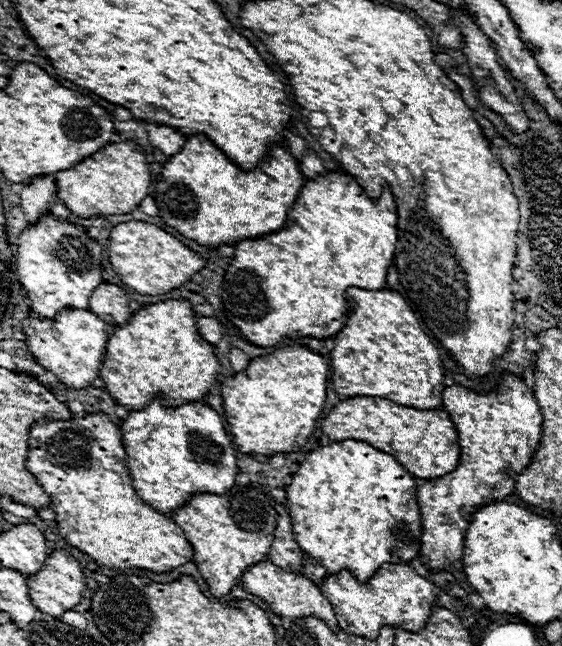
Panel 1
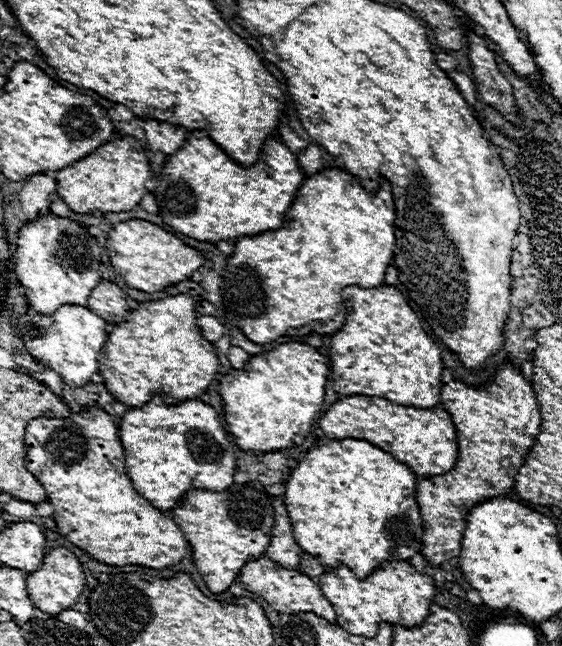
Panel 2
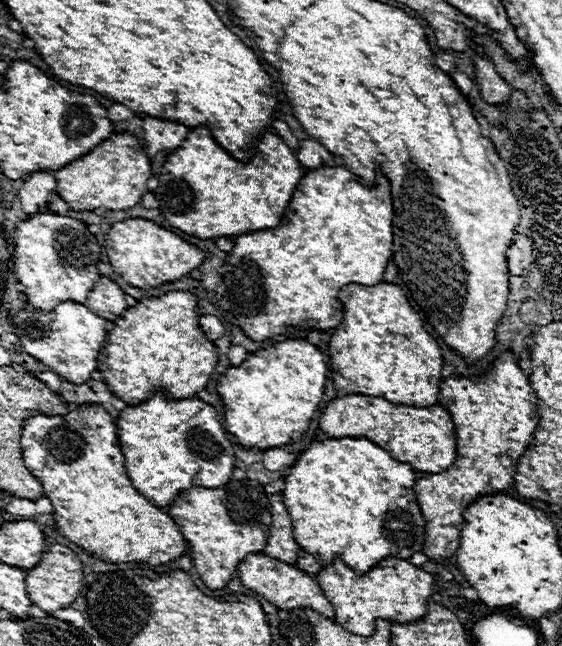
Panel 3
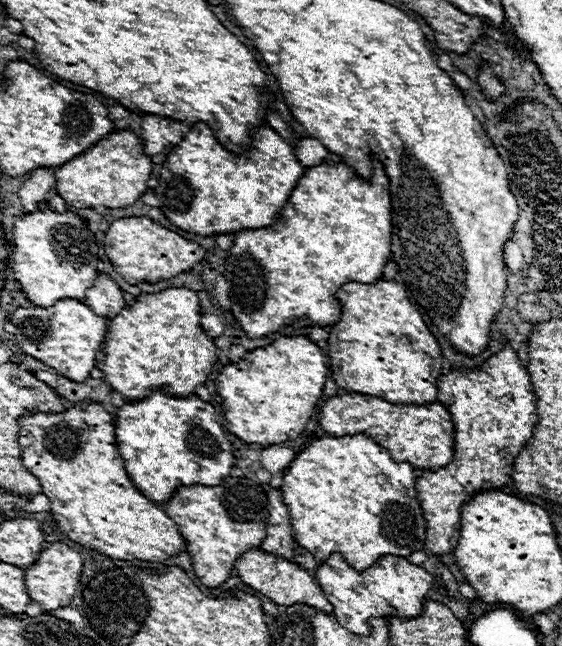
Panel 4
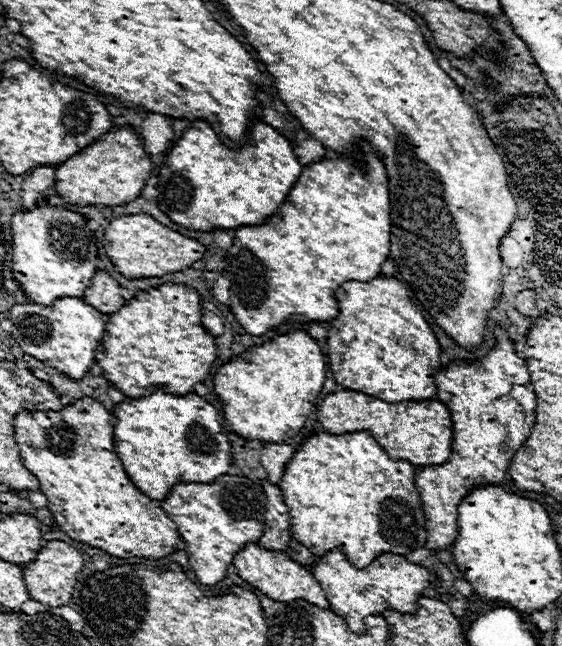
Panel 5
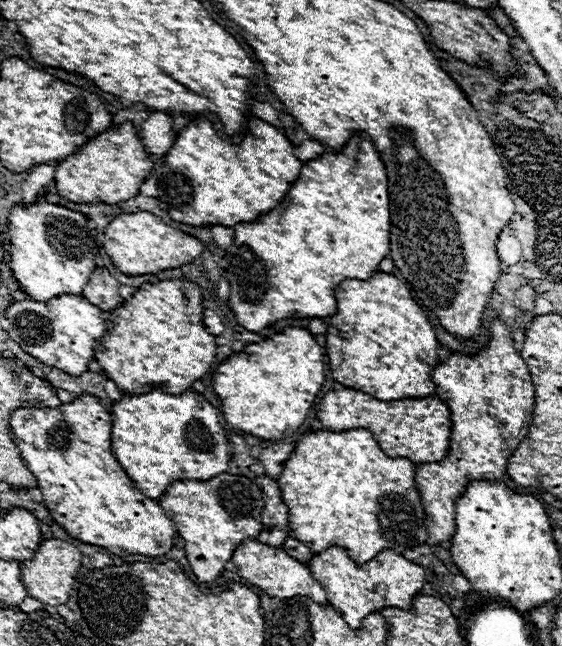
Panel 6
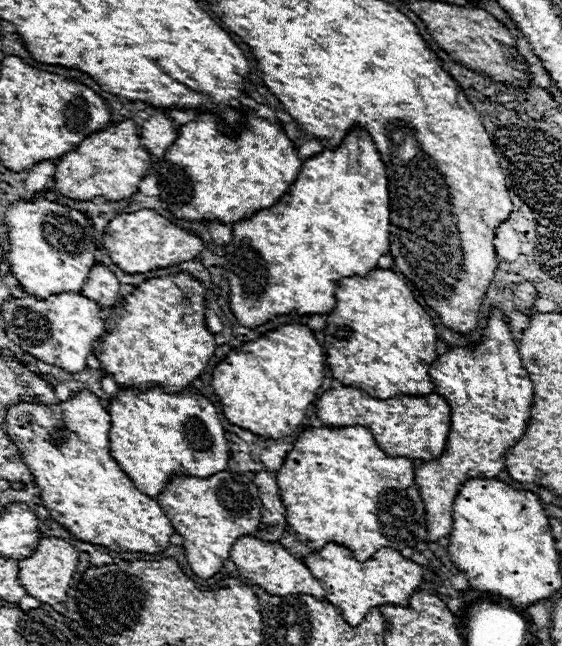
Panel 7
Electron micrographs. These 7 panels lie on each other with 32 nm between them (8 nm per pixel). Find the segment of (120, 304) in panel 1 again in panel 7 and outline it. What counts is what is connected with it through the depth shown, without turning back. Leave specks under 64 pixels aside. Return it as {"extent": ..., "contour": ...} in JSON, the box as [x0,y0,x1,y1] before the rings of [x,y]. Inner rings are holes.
{"extent":[82,264,120,306],"contour":[[[94,264],[90,268],[88,280],[82,286],[82,296],[98,302],[100,306],[114,306],[118,302],[120,282],[104,264]]]}

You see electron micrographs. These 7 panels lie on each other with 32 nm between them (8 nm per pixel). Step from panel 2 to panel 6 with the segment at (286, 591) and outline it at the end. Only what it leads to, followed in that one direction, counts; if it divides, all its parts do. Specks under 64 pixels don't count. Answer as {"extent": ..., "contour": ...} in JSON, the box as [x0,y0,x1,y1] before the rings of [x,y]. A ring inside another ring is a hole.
{"extent":[232,540,326,604],"contour":[[[242,540],[232,554],[232,562],[238,566],[238,574],[242,578],[246,578],[250,584],[262,588],[266,594],[270,594],[274,598],[308,596],[314,602],[326,604],[326,592],[320,586],[320,582],[316,578],[312,578],[308,566],[294,560],[292,556],[288,556],[288,552],[284,548],[272,548],[258,540]]]}

